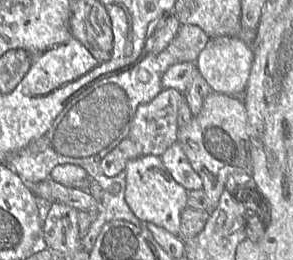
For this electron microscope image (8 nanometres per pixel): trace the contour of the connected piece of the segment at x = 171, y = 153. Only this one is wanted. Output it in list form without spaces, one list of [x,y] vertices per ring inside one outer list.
[[[175,142],[161,155],[162,162],[174,178],[186,190],[203,188],[203,180],[192,167],[181,145]]]

